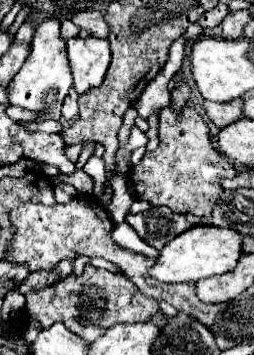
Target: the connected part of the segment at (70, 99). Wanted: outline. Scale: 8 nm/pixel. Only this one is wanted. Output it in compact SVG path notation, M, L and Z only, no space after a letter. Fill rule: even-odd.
M71 88L69 94L67 94L67 98L65 98L65 102L63 102L63 120L65 122L73 122L77 118L77 114L79 114L77 98L79 98L79 94Z

